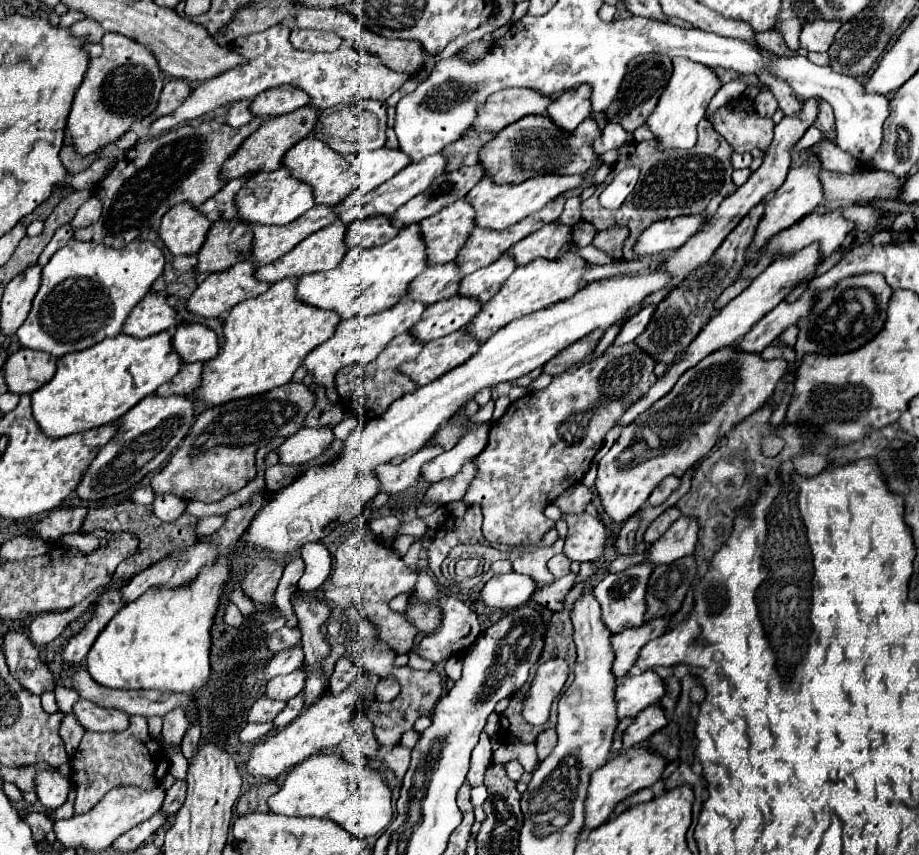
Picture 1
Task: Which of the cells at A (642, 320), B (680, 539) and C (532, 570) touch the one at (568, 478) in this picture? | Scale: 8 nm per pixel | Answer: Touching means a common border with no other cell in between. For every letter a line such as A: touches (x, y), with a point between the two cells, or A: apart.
A: touches (623, 344)
B: apart
C: touches (525, 548)

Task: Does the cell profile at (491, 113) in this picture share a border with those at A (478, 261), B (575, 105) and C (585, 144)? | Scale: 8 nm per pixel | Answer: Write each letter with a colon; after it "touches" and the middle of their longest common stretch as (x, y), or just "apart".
A: apart
B: touches (550, 104)
C: touches (521, 118)

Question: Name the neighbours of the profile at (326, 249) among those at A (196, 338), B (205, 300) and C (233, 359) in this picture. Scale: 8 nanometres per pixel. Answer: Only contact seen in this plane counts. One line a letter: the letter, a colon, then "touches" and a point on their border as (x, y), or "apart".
A: apart
B: touches (259, 279)
C: touches (285, 277)

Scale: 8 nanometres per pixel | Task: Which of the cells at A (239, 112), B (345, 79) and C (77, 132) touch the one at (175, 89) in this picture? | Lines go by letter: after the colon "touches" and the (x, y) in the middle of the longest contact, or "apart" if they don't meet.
A: apart
B: touches (178, 106)
C: touches (158, 98)

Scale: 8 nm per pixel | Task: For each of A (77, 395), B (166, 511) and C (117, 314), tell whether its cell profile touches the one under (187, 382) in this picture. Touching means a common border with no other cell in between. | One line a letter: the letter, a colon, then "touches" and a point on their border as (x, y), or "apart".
A: touches (170, 378)
B: apart
C: apart

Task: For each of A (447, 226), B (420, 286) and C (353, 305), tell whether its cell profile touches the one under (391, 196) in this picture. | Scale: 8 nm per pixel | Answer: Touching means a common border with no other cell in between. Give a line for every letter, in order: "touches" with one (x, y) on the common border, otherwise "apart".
A: apart
B: apart
C: apart

